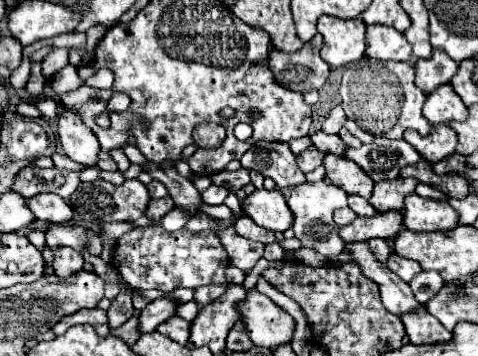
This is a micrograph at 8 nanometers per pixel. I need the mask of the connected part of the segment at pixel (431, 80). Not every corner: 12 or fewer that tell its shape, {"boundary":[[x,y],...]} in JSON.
{"boundary":[[433,50],[415,64],[415,84],[431,94],[449,84],[457,64]]}

